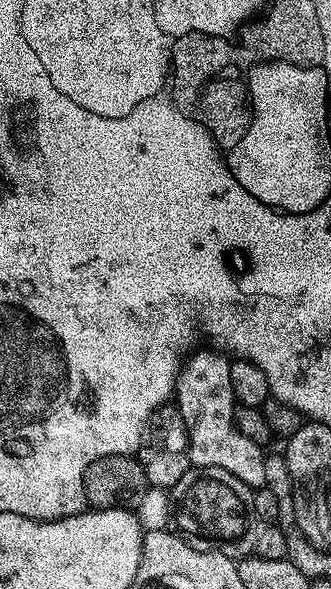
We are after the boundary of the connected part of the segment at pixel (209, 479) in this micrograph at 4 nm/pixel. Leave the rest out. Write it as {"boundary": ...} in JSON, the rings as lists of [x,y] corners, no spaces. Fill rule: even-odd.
{"boundary":[[[211,463],[203,469],[191,467],[172,493],[172,521],[177,532],[196,551],[212,551],[225,557],[251,556],[260,525],[252,519],[254,490],[223,465]]]}

